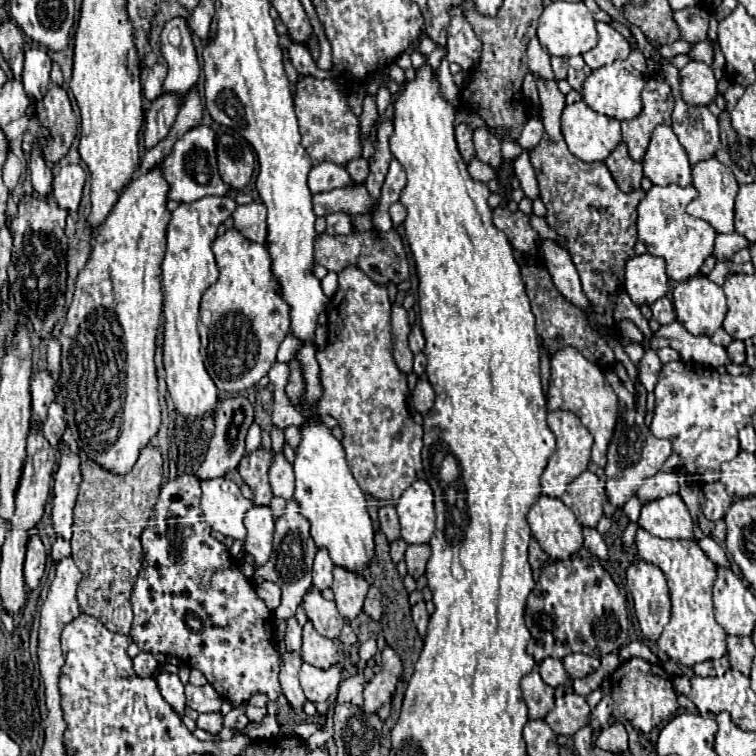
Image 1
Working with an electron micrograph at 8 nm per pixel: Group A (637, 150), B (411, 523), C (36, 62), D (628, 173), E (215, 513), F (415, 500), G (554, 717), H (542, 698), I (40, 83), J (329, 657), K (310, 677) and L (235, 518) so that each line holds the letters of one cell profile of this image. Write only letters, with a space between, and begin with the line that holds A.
A
B F
C I
D
E L
G
H
J
K

